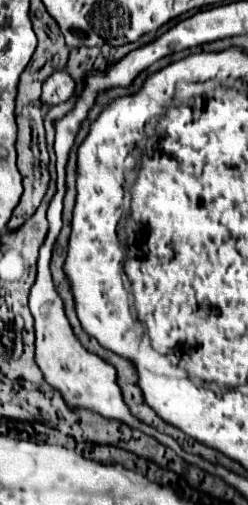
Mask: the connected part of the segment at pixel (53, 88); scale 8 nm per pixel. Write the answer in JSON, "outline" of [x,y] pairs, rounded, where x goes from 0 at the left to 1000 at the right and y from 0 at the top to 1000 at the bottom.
{"outline":[[[226,139],[194,152],[194,160],[177,164],[169,200],[210,212],[210,208],[274,200],[298,184],[306,184],[298,156],[258,139]]]}

